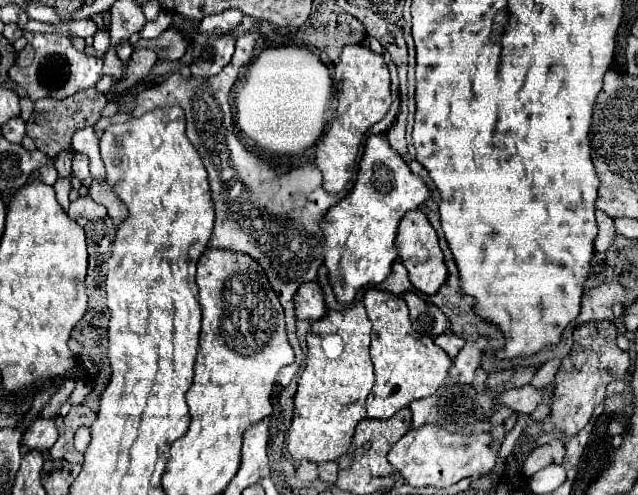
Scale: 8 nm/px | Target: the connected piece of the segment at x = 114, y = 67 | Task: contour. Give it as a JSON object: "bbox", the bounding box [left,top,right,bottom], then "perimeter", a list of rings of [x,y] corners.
{"bbox":[102,49,124,81],"perimeter":[[[108,49],[106,55],[104,55],[104,71],[102,73],[108,75],[108,77],[112,77],[114,81],[118,81],[122,77],[122,67],[124,67],[124,63],[118,59],[116,51]]]}

